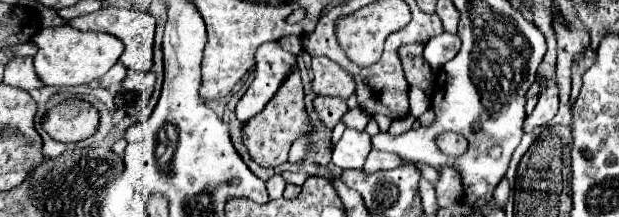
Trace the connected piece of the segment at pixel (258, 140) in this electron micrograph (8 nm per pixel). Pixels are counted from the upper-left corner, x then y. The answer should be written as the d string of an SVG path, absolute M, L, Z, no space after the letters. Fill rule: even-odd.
M297 68L297 70L293 70L293 74L289 74L289 78L285 78L285 82L279 86L277 94L269 100L269 104L261 110L261 114L253 116L243 126L245 146L257 164L261 164L265 168L283 164L287 160L291 142L295 138L303 136L305 132L309 132L309 118L307 118L301 94L303 94L303 86L301 86L301 76L299 76L299 68Z

